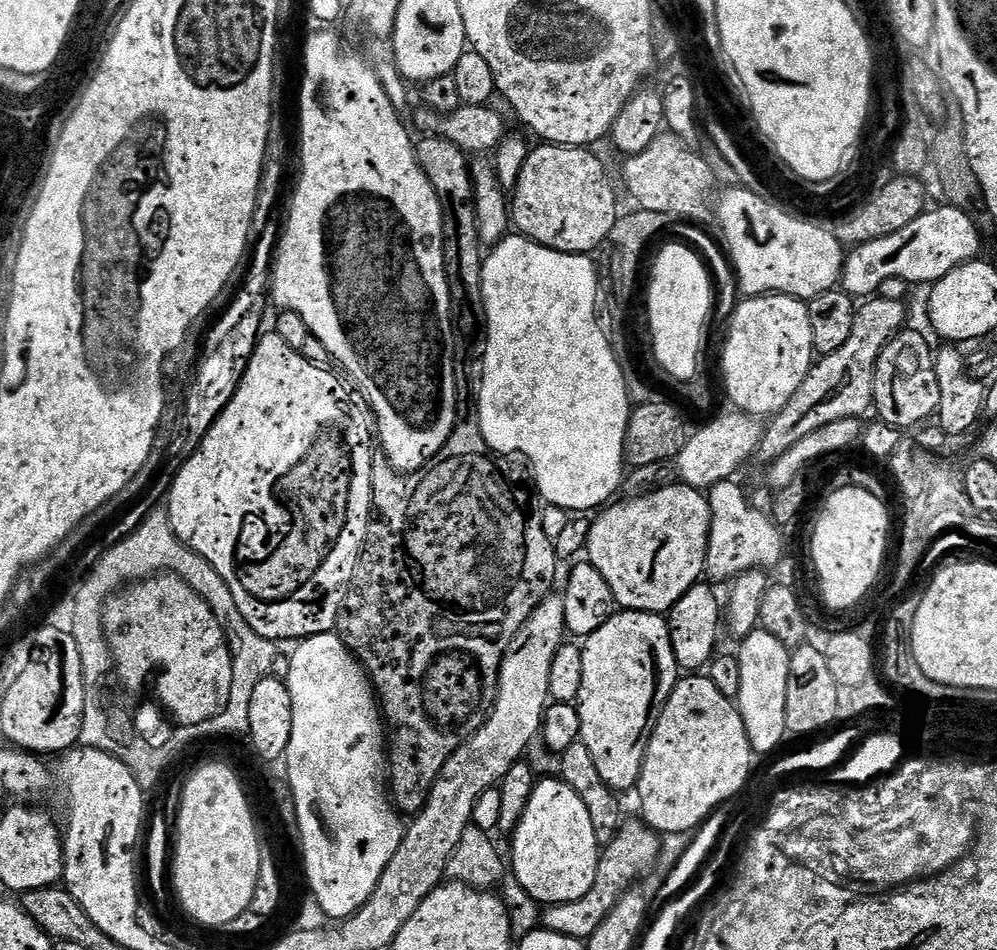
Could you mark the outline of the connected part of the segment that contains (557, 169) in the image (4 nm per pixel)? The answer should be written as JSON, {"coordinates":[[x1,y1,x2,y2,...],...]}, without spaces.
{"coordinates":[[547,142,533,147,526,158,526,166,522,166,522,174,518,174,516,187,510,192,510,220,515,231,527,236,536,244,552,248,555,252,575,252,592,254,600,247,600,243,614,230,618,219,616,212,616,192,608,181,608,172,598,157,584,146,565,146]]}

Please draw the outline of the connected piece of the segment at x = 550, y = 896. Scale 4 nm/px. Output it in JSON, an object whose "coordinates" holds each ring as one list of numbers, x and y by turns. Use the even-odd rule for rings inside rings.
{"coordinates":[[559,778,540,781,533,792,527,793,528,805,510,836,510,872,541,906,574,902,594,886,602,845,596,841,582,798]]}

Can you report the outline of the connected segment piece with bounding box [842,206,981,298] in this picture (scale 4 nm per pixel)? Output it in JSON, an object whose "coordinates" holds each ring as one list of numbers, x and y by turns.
{"coordinates":[[929,207,910,226,898,230,898,234,886,234,886,238,874,238,874,242,851,249,844,258,843,291,853,298,868,298,879,293,886,278,895,276,910,286,931,286,950,274,950,270,977,259,981,255,980,236,975,222,967,216,969,213,963,208,941,207]]}

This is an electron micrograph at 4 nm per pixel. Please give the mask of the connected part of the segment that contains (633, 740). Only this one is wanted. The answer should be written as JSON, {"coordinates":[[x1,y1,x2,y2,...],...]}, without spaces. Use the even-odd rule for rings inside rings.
{"coordinates":[[620,610,582,644,580,739,590,750,602,782,618,794,635,789,646,746,678,679,668,621,654,612]]}

